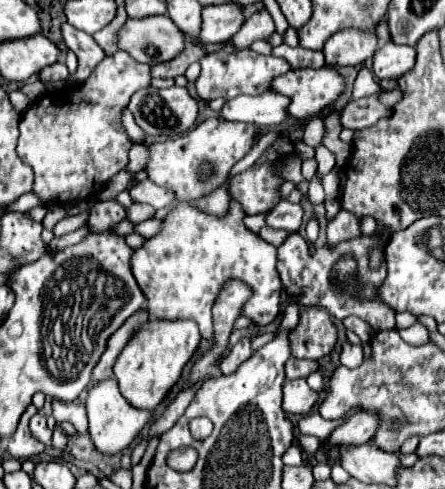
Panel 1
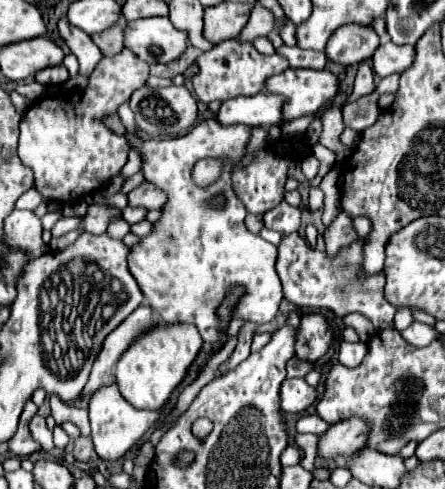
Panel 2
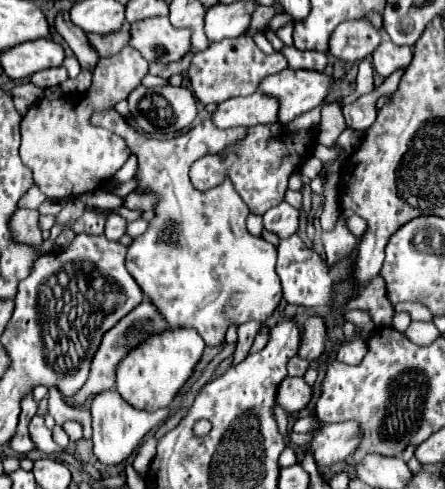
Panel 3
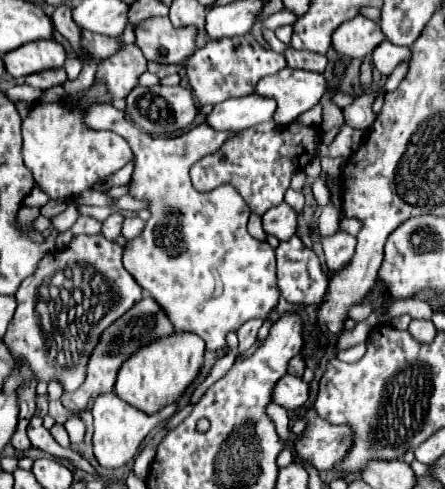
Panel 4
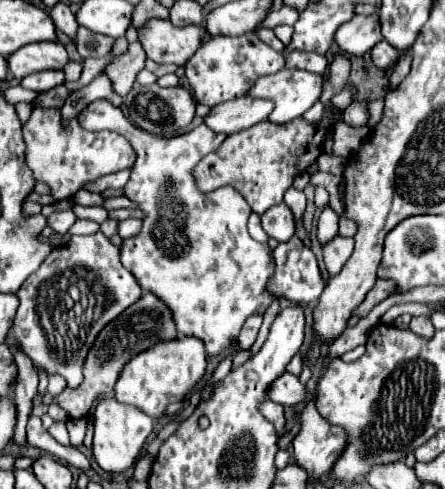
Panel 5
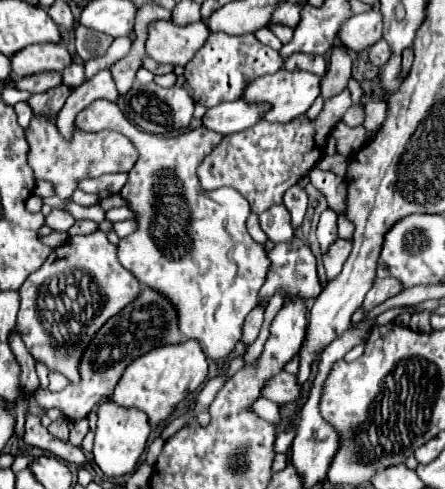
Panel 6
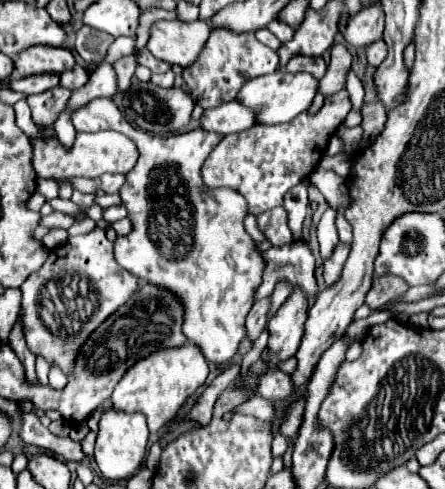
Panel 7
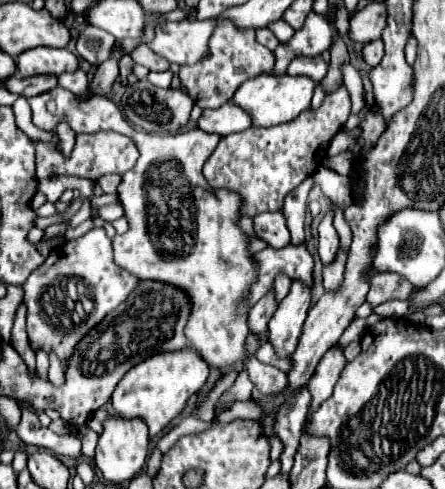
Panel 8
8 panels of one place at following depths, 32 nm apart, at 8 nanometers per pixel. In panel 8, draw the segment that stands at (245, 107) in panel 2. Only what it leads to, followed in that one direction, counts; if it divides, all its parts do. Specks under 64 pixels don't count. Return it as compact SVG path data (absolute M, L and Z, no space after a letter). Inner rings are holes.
M228 102L228 104L222 104L220 108L204 110L202 116L198 118L196 126L208 134L228 136L234 132L242 132L242 130L250 128L252 124L250 124L246 112L240 112L240 108L232 108L232 102Z

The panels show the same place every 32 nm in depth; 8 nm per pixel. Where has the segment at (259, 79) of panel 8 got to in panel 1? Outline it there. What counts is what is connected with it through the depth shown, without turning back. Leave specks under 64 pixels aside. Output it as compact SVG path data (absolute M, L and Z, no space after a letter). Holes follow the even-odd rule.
M304 68L304 70L288 70L282 76L276 76L270 82L270 90L284 94L290 98L290 104L286 108L290 118L302 120L302 118L314 118L318 112L330 108L334 104L334 100L344 92L344 78L332 70L332 68L320 68L320 70L312 70L312 68Z

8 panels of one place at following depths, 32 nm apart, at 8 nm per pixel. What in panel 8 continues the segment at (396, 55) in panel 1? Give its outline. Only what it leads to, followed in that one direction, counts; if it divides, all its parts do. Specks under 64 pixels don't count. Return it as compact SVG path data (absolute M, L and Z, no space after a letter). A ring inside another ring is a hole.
M374 40L374 42L370 42L370 44L364 44L364 48L362 48L362 58L364 58L366 64L376 66L382 56L384 56L384 44L382 44L382 40Z

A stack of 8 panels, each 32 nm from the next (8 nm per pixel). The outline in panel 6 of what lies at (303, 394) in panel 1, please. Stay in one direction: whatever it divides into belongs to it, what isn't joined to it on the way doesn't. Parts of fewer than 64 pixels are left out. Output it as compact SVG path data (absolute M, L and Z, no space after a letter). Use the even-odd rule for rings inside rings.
M278 372L272 378L266 380L262 388L262 396L276 402L276 404L286 404L294 402L300 398L300 386L296 384L296 376L288 372Z

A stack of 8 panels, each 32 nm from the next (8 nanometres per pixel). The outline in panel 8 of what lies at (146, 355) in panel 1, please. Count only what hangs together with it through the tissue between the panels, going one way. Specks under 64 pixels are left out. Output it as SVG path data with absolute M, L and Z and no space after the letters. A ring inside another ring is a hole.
M186 348L184 352L162 352L138 364L120 380L112 394L112 408L122 418L142 418L150 430L150 438L158 436L168 424L186 408L188 398L198 392L208 378L208 364L196 356L196 350Z

